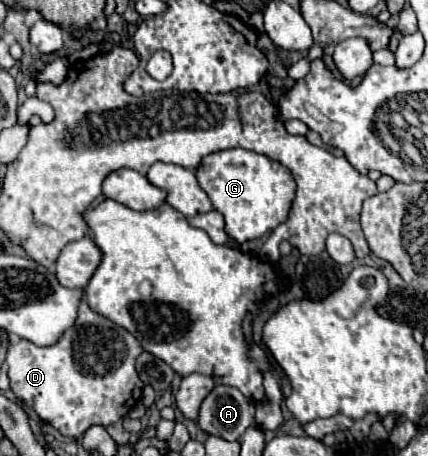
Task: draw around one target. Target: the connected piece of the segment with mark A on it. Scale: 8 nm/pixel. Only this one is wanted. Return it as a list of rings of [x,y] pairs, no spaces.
[[[216,386],[202,402],[198,426],[224,440],[238,440],[254,420],[254,404],[230,386]]]

